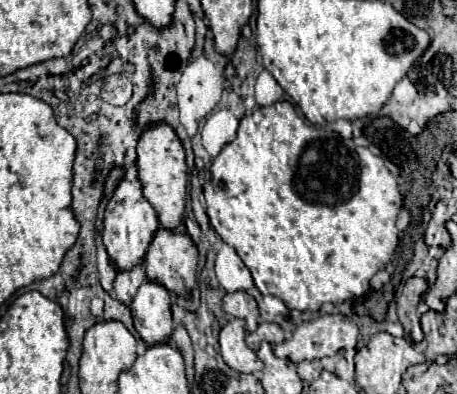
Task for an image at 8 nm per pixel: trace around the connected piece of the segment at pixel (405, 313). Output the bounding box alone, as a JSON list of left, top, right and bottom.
[397,277,429,343]

